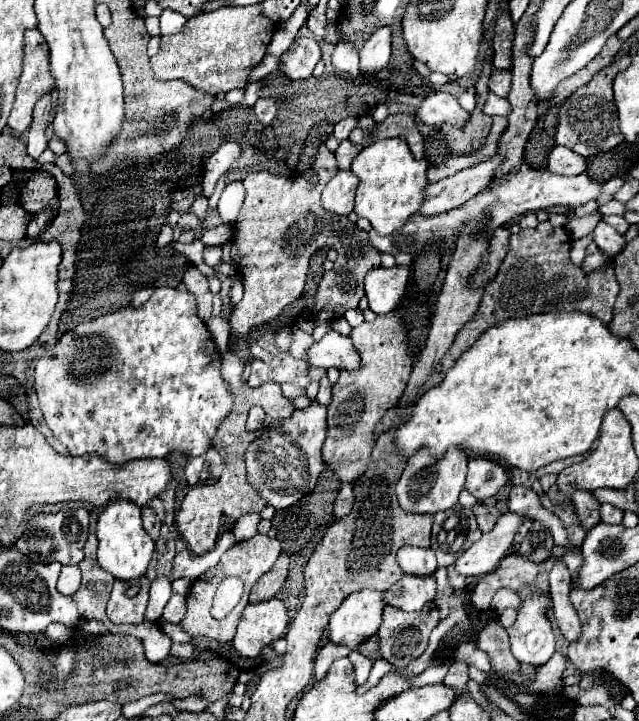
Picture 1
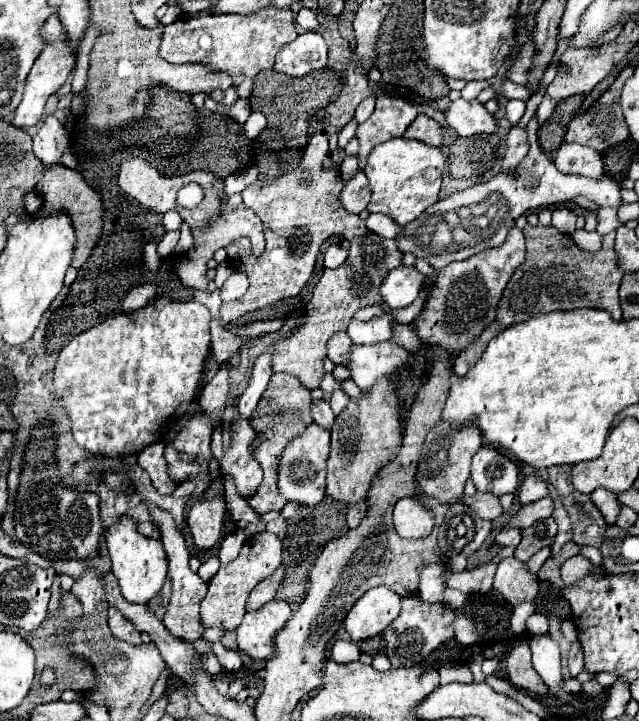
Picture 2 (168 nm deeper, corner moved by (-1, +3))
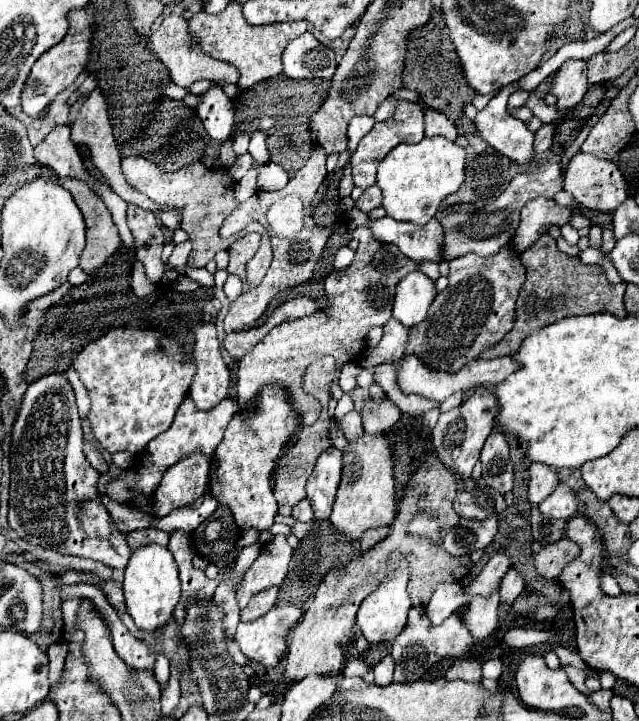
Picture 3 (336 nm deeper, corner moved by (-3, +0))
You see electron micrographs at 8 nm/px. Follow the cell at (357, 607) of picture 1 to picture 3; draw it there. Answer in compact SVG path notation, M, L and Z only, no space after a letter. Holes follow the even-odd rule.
M392 554L390 556L390 564L396 568L396 572L392 574L392 578L388 578L374 594L370 594L362 606L360 606L360 612L358 612L358 626L364 634L364 638L370 642L370 644L376 644L376 642L390 642L394 640L402 630L404 630L404 624L408 620L408 612L412 608L412 600L406 592L406 582L408 582L408 566L404 556L402 554Z

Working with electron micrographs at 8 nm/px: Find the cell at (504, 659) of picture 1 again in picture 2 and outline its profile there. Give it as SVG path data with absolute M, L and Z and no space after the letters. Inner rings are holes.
M526 643L512 645L510 653L506 655L506 669L508 669L510 681L516 687L538 693L538 695L548 695L548 689L546 689L544 681L538 677L538 673L532 667L530 647Z

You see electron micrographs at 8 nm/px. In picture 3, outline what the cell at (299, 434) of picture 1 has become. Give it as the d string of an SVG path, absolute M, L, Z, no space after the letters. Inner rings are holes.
M330 448L322 452L314 472L306 484L308 500L312 502L314 516L320 520L328 520L332 514L332 504L336 498L336 488L340 484L340 468L342 468L342 452Z

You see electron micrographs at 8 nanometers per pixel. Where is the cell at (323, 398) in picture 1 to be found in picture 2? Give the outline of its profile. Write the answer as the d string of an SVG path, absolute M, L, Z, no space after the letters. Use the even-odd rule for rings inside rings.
M334 389L332 395L330 395L330 407L332 407L332 411L338 415L346 407L346 403L348 403L348 395L342 389Z

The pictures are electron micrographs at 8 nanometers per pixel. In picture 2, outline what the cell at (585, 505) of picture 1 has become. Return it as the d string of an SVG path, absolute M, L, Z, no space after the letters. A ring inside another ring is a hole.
M596 489L594 493L590 493L590 499L598 507L598 511L606 519L606 523L612 525L620 513L620 503L618 503L616 495L612 491L606 491L606 489Z

